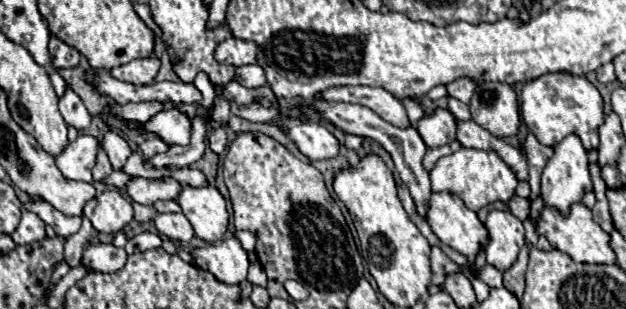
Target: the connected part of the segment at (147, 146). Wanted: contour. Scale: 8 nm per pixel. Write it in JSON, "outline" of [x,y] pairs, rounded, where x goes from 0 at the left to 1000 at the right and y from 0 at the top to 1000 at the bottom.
{"outline":[[[256,443],[236,450],[236,456],[230,456],[230,463],[224,469],[224,482],[227,482],[227,495],[230,495],[230,515],[236,515],[236,508],[243,508],[243,502],[249,502],[249,495],[265,495],[268,476],[272,476],[272,469],[262,463]]]}

